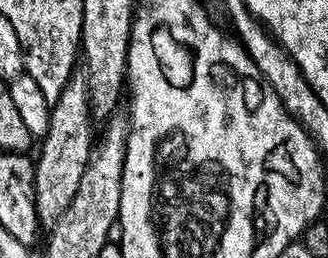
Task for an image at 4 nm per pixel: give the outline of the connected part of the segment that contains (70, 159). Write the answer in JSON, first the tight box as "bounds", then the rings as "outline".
{"bounds":[35,78,93,230],"outline":[[[72,78],[61,90],[61,94],[51,104],[51,121],[49,130],[43,137],[39,156],[35,160],[35,201],[40,225],[50,230],[55,223],[69,210],[73,194],[77,194],[81,178],[91,160],[93,136],[91,140],[91,107],[87,101],[87,85],[82,79]]]}

